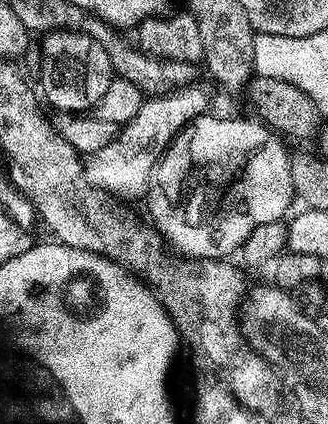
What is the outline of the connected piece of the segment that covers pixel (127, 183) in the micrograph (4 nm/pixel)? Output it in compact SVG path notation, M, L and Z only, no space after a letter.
M189 85L174 93L146 98L139 113L135 113L135 117L120 128L117 138L99 149L99 153L84 160L89 184L122 201L137 199L140 195L142 198L149 190L149 178L157 166L157 160L165 154L165 148L181 132L182 127L188 127L198 115L206 114L204 93L191 87Z

